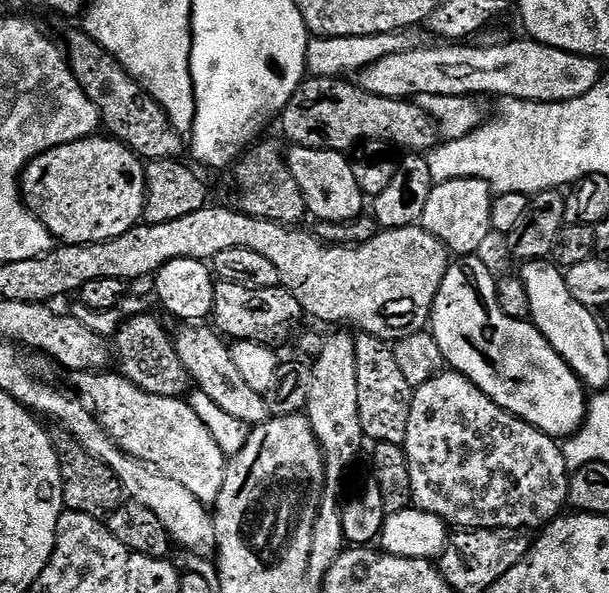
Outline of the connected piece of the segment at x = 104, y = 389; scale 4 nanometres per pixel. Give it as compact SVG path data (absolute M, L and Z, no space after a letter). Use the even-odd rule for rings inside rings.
M77 372L72 375L72 389L91 407L95 417L100 422L119 449L125 454L137 458L150 466L163 477L183 484L188 491L193 492L199 501L204 504L216 503L219 492L223 488L227 457L220 450L219 444L203 424L199 416L192 410L190 403L184 397L164 398L155 396L151 392L143 392L135 384L131 384L120 373L109 372Z

